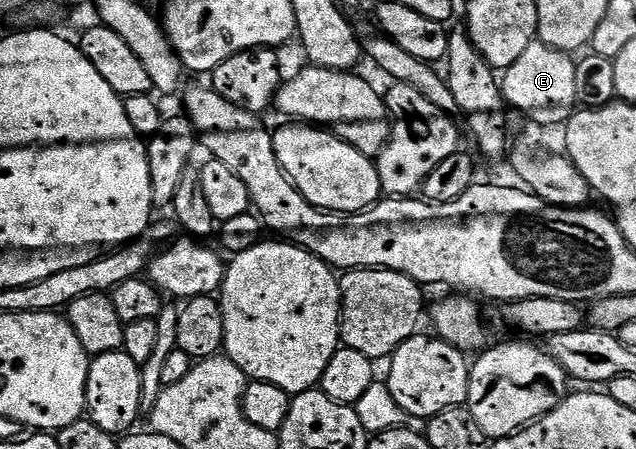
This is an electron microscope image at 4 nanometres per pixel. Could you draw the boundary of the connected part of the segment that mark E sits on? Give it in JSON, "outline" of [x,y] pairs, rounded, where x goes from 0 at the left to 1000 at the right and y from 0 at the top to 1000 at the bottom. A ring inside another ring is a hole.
{"outline":[[[841,91],[824,109],[811,145],[796,151],[788,169],[789,216],[803,241],[822,247],[852,283],[888,276],[909,238],[906,216],[904,134],[895,120],[868,109],[858,96]]]}

